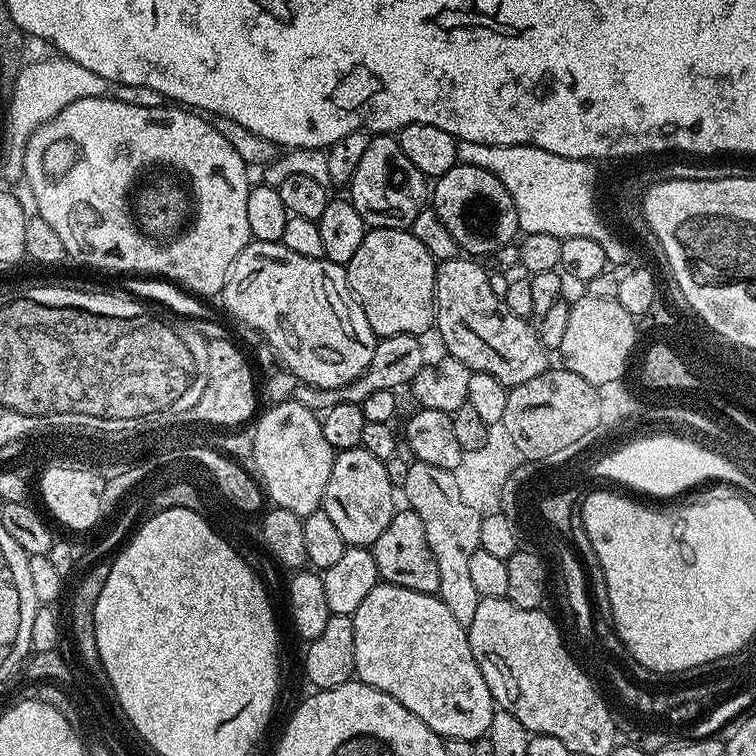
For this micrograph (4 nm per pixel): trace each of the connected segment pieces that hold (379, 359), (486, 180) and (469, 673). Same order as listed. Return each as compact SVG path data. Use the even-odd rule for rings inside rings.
M386 336L377 339L370 366L366 366L364 373L354 382L334 389L315 388L313 385L301 383L296 389L294 399L299 404L305 404L307 408L327 410L330 406L338 406L342 402L363 405L364 400L374 394L374 390L400 390L403 384L411 385L415 381L426 363L424 348L420 343L414 336Z
M457 162L446 174L435 177L430 188L430 204L442 226L450 230L457 249L472 258L491 257L493 252L502 250L502 246L513 243L520 232L514 198L510 198L506 186L498 182L493 172L478 166Z
M378 582L374 590L362 598L362 606L358 606L351 617L355 675L362 683L374 686L390 694L390 698L402 702L410 714L422 718L422 722L426 722L426 726L430 726L430 730L442 738L462 738L475 742L487 737L498 705L492 699L490 686L486 686L486 678L482 678L482 670L478 670L465 625L460 624L450 610L446 610L439 595Z

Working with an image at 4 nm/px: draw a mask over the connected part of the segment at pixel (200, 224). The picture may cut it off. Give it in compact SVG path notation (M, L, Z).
M105 94L94 98L82 98L66 106L50 122L46 122L30 138L26 148L24 163L24 180L32 190L36 199L35 211L62 238L62 246L66 246L68 256L80 264L89 264L92 268L105 268L108 272L124 272L123 274L143 274L148 278L163 278L179 285L181 288L200 298L219 297L228 281L230 270L238 258L238 254L252 240L250 221L246 218L246 198L250 183L248 180L249 165L238 156L216 129L215 123L195 111L184 106L134 106L122 102L118 98L111 100Z

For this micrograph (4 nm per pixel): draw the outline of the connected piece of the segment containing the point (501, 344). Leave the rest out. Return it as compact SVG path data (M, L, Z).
M457 258L436 265L434 328L440 331L443 351L473 372L490 374L505 386L530 382L549 368L549 349L541 342L539 331L533 325L531 328L525 317L510 311L502 297L494 293L490 275L480 264L472 258Z

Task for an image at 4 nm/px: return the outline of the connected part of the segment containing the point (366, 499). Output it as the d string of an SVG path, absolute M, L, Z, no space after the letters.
M365 448L342 450L332 458L330 482L326 482L322 510L342 533L345 545L371 546L378 534L390 526L392 513L397 511L398 503L392 492L394 485L390 482L390 474L386 474L385 461L374 458L374 454Z

